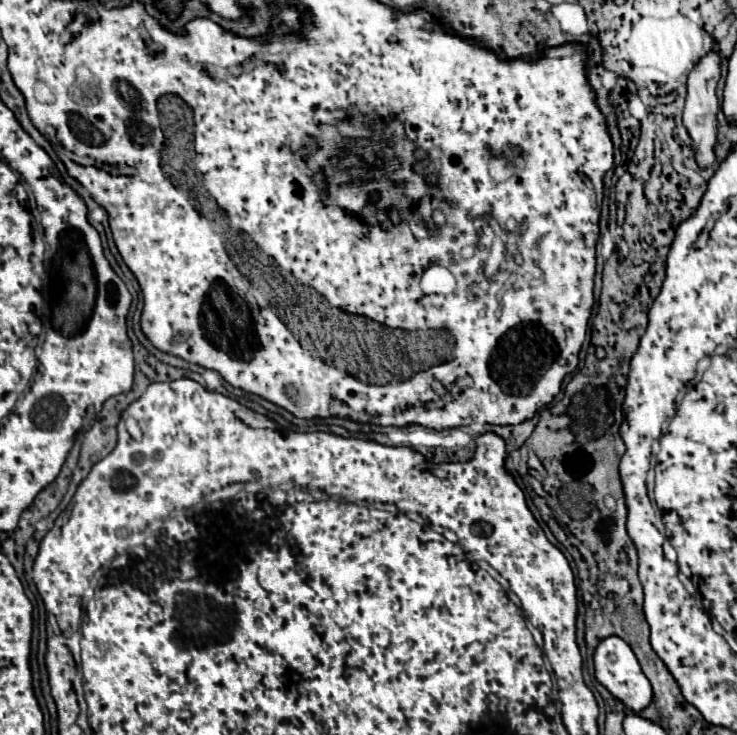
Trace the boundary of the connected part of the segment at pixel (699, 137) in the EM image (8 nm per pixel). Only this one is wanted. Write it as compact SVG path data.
M709 52L701 62L691 70L687 80L687 102L683 110L683 126L687 128L691 140L693 140L693 152L695 162L699 168L709 168L715 162L715 144L717 144L717 110L719 102L715 96L715 86L721 78L719 70L719 56L715 52Z

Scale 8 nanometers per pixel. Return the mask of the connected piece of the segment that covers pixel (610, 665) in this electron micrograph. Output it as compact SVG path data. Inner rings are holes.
M609 636L605 640L599 642L597 650L595 650L595 678L615 696L619 698L627 710L633 710L633 712L641 712L645 710L651 700L653 700L653 690L651 690L651 682L647 680L647 676L643 674L633 650L629 648L627 642L623 642L621 638L617 636Z

